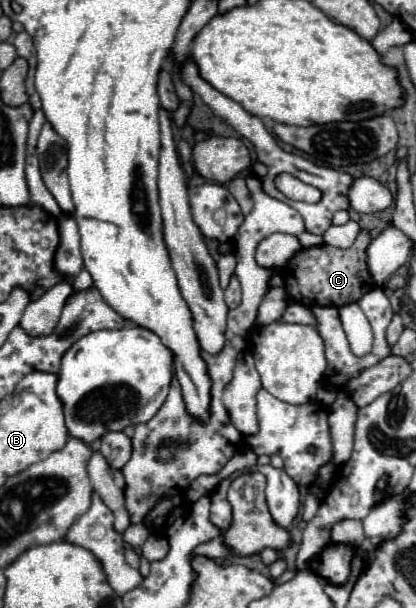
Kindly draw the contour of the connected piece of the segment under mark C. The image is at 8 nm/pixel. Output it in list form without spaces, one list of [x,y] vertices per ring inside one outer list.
[[[360,231],[354,245],[348,249],[336,249],[330,245],[318,245],[300,249],[282,269],[280,277],[284,279],[284,289],[288,297],[302,305],[320,305],[320,307],[342,307],[346,303],[358,301],[364,293],[374,289],[366,267],[366,247],[370,237],[366,231]]]

